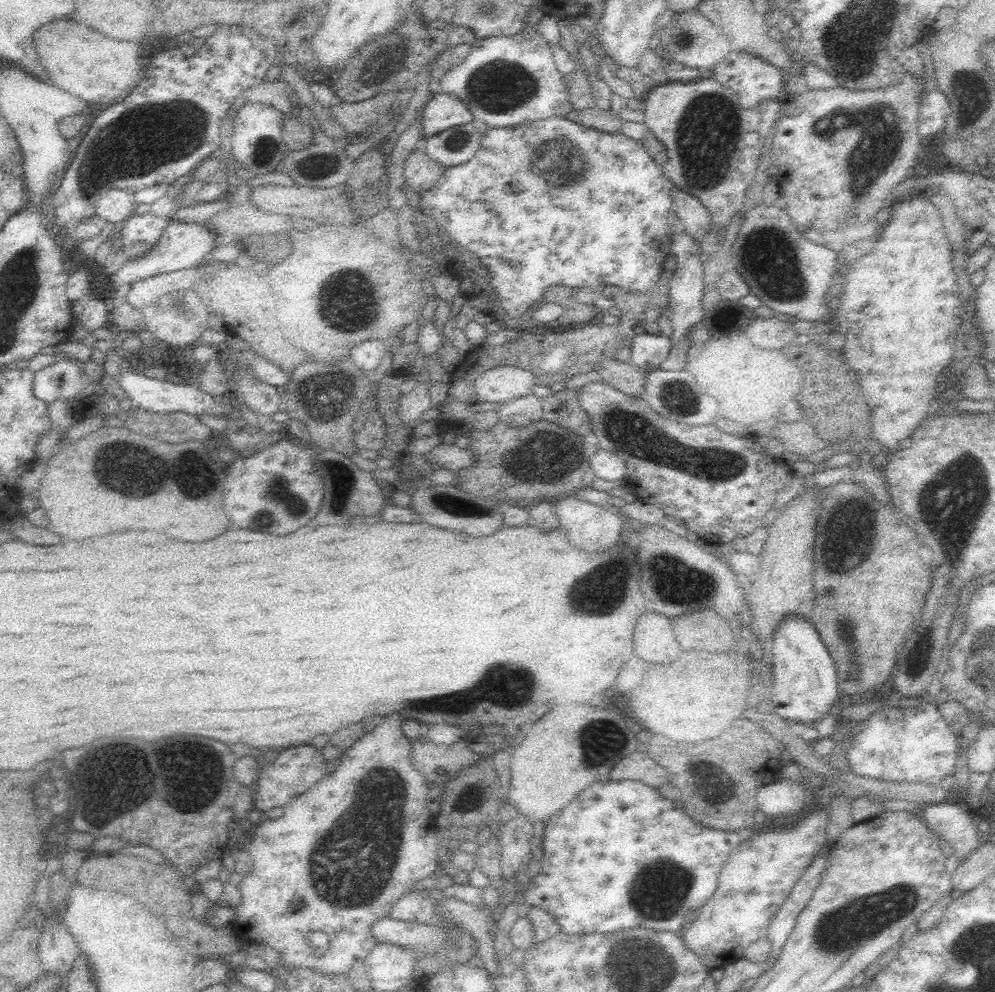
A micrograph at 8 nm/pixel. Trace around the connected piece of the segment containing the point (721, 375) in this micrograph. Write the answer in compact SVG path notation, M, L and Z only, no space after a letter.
M730 334L728 338L710 338L704 344L694 344L690 346L685 360L685 368L700 385L700 388L712 397L712 410L716 406L715 423L719 423L720 419L736 422L736 435L745 436L755 434L758 428L758 420L768 420L772 418L788 400L792 400L798 392L798 380L800 380L800 370L786 358L782 356L778 350L768 352L768 350L758 350L756 346L752 346L752 342L746 336L736 336Z

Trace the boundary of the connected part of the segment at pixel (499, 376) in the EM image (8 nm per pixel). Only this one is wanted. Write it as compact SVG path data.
M498 366L475 380L475 394L485 403L499 405L522 395L530 395L536 375L520 366Z

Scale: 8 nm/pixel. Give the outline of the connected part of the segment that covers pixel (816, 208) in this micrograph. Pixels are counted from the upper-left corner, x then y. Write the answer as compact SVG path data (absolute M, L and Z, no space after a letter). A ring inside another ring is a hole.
M905 74L902 82L894 88L850 90L836 86L824 90L810 89L783 105L774 135L770 136L772 146L764 162L774 162L774 166L778 166L780 173L776 180L786 203L786 212L796 214L790 219L804 238L834 252L842 252L846 246L860 240L878 238L881 227L875 222L877 214L889 209L892 191L912 176L924 152L925 141L917 130L918 93L921 90L922 86ZM830 220L834 220L834 226L842 230L822 230L824 224L830 228Z

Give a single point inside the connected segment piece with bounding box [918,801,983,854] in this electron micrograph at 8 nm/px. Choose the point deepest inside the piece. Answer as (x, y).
(955, 823)

